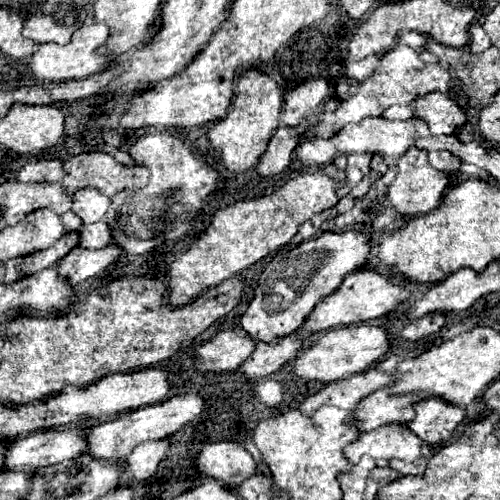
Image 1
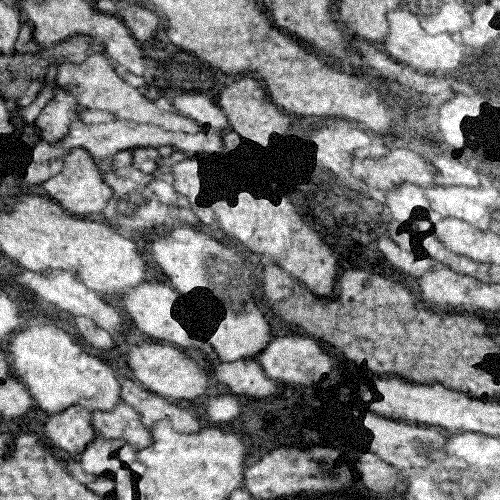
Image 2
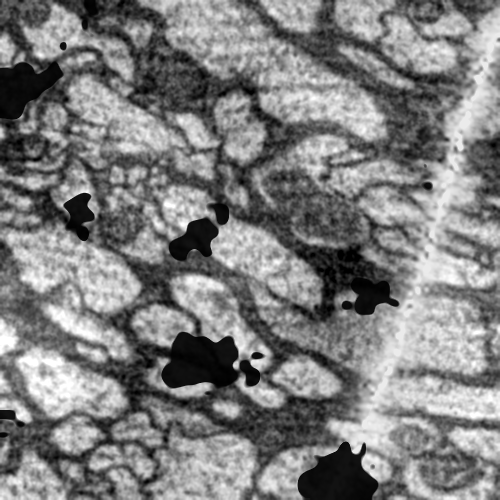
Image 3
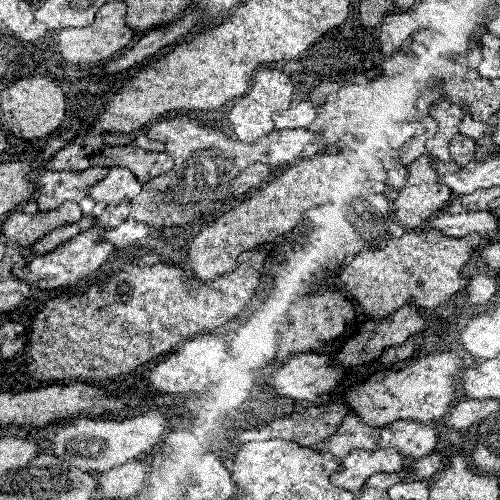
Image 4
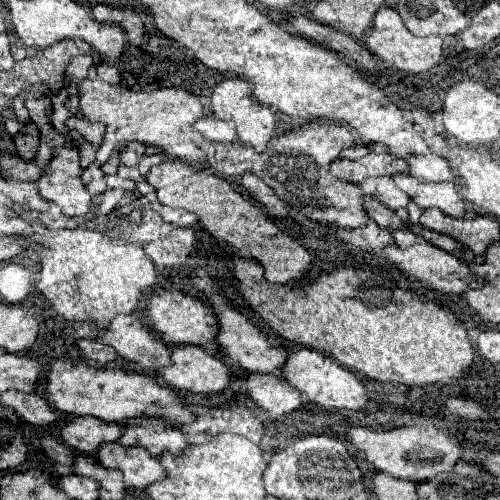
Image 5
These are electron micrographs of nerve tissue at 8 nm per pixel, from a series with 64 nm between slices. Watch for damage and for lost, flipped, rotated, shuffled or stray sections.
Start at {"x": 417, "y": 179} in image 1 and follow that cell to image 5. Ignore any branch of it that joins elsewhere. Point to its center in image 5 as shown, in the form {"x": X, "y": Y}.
{"x": 63, "y": 185}

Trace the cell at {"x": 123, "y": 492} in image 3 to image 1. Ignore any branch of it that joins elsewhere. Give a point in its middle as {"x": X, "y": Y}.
{"x": 352, "y": 484}

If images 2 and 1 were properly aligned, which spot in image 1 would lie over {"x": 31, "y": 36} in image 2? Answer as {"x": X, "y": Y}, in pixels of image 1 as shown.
{"x": 474, "y": 40}

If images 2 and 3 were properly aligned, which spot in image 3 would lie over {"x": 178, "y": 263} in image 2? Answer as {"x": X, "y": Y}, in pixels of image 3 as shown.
{"x": 170, "y": 284}

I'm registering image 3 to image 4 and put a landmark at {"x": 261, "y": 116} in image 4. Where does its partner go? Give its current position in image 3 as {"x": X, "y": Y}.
{"x": 237, "y": 138}

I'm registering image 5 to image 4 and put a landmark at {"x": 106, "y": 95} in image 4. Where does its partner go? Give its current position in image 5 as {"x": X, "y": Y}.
{"x": 399, "y": 103}

